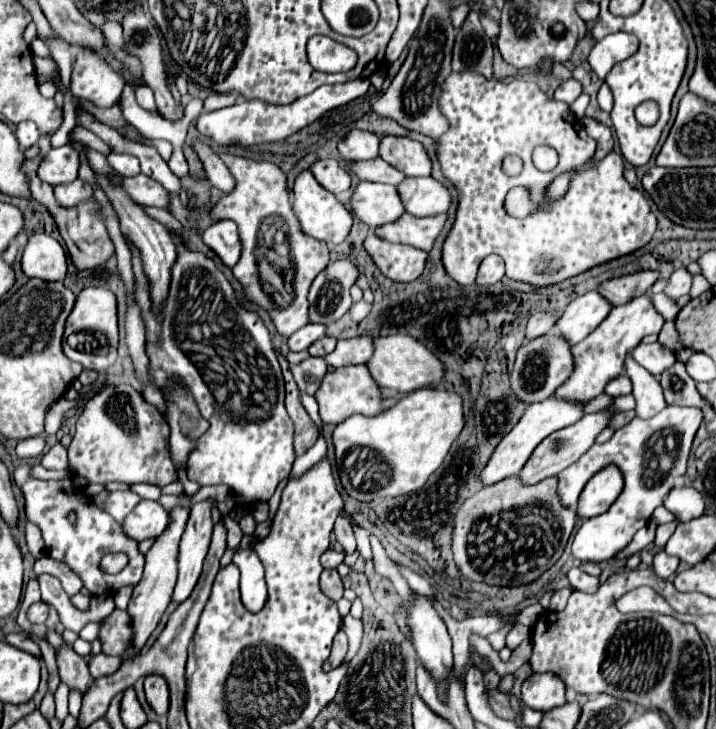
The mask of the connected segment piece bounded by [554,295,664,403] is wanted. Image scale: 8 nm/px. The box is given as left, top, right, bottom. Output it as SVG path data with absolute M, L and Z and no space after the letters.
M648 295L636 297L626 305L614 307L610 311L610 315L604 319L604 323L600 323L600 327L596 327L584 341L572 345L572 357L576 359L576 367L574 367L568 383L562 383L556 389L554 397L566 399L572 403L586 403L592 397L600 395L604 391L606 383L624 371L626 353L632 351L642 341L642 337L660 333L662 325L664 325L664 317L652 307Z

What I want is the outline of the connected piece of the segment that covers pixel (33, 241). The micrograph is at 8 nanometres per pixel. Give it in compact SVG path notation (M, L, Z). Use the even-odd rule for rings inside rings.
M44 233L30 235L22 253L22 271L26 277L62 281L66 277L66 253L62 245Z

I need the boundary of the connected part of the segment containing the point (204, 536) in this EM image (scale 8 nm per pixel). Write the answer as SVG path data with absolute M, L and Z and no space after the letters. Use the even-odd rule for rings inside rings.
M200 501L192 507L186 531L180 541L180 557L178 557L178 583L174 587L174 601L182 603L190 597L200 573L202 561L208 553L212 539L214 523L212 522L212 503Z

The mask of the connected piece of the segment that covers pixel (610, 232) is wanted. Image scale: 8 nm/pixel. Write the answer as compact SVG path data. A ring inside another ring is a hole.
M466 71L466 73L450 73L448 79L444 81L438 103L440 111L450 121L450 129L436 141L436 157L440 161L444 177L452 181L452 185L458 189L458 207L456 207L456 219L442 247L442 265L456 283L472 285L480 261L490 253L496 253L504 259L506 275L512 281L524 281L534 287L548 287L566 281L570 277L576 277L580 273L586 273L596 265L630 255L650 243L656 231L656 217L644 194L630 187L628 181L622 177L625 164L621 154L613 151L601 161L591 161L596 151L596 141L586 133L579 120L572 117L574 115L568 107L570 103L576 101L576 97L580 97L580 93L582 85L576 79L564 81L556 89L554 93L556 101L546 93L542 93L540 87L528 79L512 79L512 81L484 79L482 75L476 75L476 71ZM538 145L548 145L558 151L560 161L554 167L554 171L542 173L534 167L532 151ZM512 153L518 153L518 157L522 159L522 173L518 177L506 177L502 171L502 159ZM566 171L572 171L570 187L568 193L562 199L558 199L558 203L552 203L548 209L538 209L524 219L514 219L506 215L504 197L512 187L526 187L530 189L530 197L540 201L546 193L546 187L560 173Z

